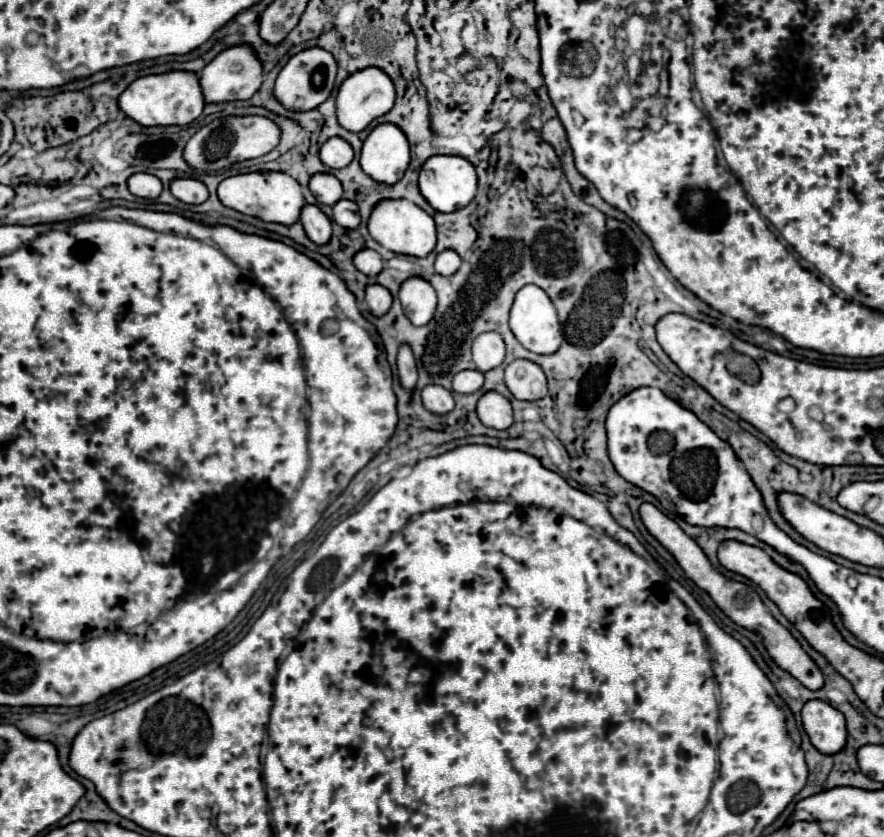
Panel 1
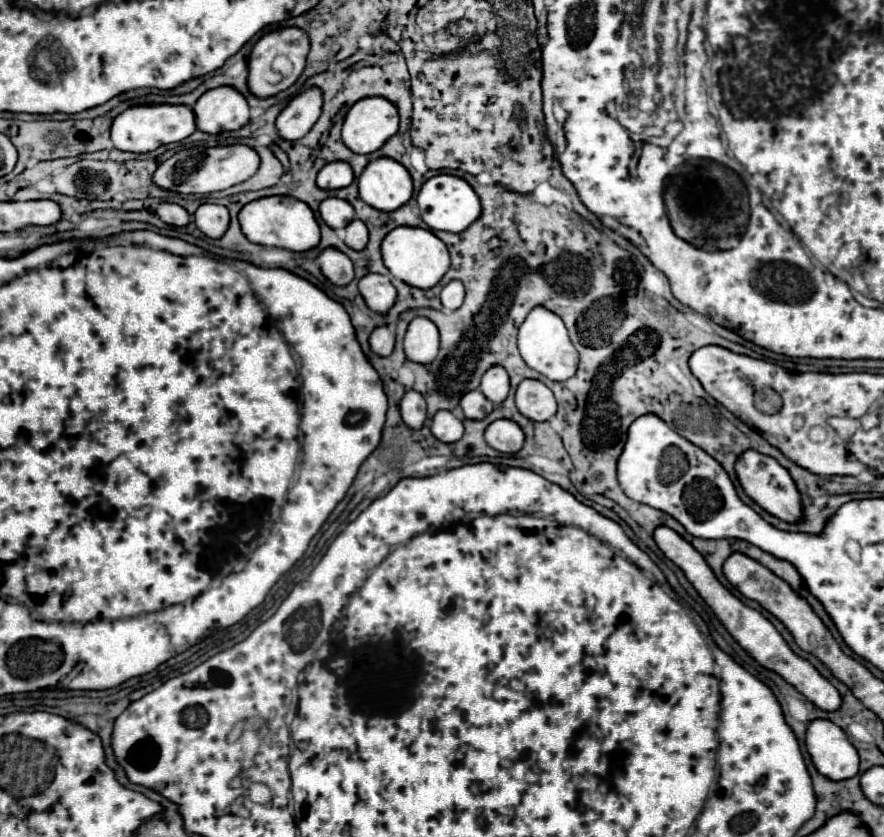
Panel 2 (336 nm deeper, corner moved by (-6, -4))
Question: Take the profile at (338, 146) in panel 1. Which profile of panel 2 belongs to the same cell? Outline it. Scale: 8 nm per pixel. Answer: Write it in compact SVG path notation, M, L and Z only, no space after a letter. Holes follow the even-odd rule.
M332 161L328 165L324 165L318 173L318 187L322 189L342 189L348 187L354 181L354 173L350 163L346 161Z

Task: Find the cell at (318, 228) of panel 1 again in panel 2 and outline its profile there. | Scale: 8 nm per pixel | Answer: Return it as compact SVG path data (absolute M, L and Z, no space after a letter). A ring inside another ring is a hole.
M326 247L320 255L318 255L318 265L322 269L322 273L334 283L334 285L348 285L354 279L354 269L350 259L338 251L336 247Z

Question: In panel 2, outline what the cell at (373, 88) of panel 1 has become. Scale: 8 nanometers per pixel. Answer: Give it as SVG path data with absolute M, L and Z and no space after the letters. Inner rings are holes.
M364 97L344 119L342 141L354 153L374 153L398 131L398 107L384 97Z

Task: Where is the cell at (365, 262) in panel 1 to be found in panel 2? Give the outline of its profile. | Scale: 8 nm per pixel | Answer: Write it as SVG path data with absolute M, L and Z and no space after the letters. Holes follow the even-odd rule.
M370 273L360 279L360 293L372 311L386 313L396 301L396 289L386 275Z

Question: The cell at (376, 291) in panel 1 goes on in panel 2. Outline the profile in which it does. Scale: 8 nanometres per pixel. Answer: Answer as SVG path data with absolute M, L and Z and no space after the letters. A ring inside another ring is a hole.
M388 325L376 327L376 329L372 331L372 335L370 335L370 347L372 347L372 351L378 353L378 355L382 355L382 357L386 357L386 355L392 353L394 341L396 341L394 331L392 331Z

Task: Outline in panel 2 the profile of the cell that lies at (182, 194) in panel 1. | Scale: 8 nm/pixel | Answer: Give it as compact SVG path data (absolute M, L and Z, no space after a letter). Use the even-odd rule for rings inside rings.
M202 203L196 213L194 213L194 223L198 225L198 229L210 237L210 239L218 239L224 235L228 223L230 223L230 215L226 211L224 205L216 205L216 203Z

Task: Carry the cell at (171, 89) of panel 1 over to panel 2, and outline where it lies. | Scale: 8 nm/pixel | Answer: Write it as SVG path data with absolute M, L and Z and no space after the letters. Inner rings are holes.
M158 103L158 105L136 105L122 111L112 123L112 143L120 151L132 153L148 153L158 149L166 143L176 143L190 137L196 131L196 117L188 105L172 105L172 103Z

